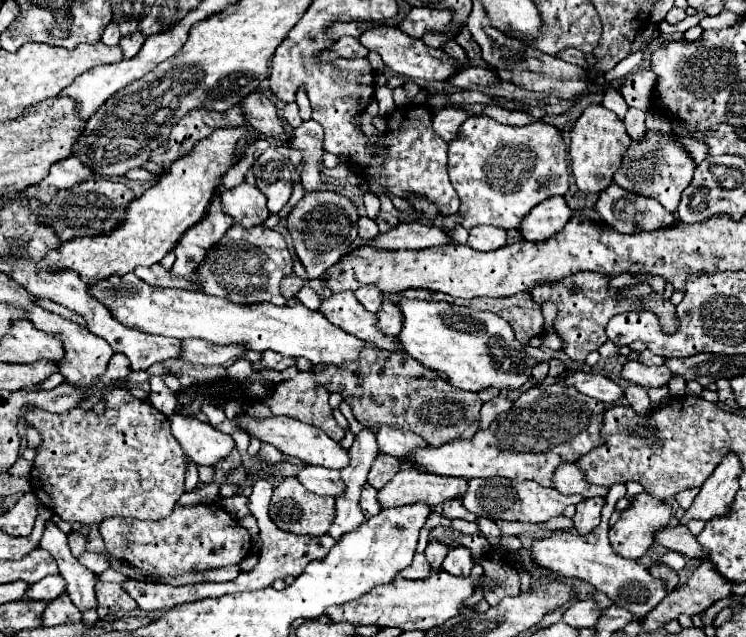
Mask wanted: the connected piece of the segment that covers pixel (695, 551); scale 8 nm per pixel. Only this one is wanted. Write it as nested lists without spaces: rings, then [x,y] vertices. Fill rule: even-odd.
[[[677,525],[673,529],[665,527],[665,529],[657,531],[655,541],[665,545],[671,551],[677,551],[677,553],[689,557],[689,559],[707,559],[709,557],[709,551],[705,551],[705,547],[701,547],[697,543],[697,539],[693,537],[693,533],[683,525]]]

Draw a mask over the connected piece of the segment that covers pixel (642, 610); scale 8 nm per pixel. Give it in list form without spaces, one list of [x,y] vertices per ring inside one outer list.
[[[619,483],[614,485],[609,489],[606,496],[606,503],[601,511],[601,525],[597,529],[593,529],[591,533],[587,533],[583,537],[577,535],[577,533],[571,533],[571,531],[557,531],[557,533],[553,533],[547,539],[535,541],[533,543],[533,555],[535,555],[535,561],[539,565],[559,573],[561,577],[575,577],[575,579],[591,583],[597,591],[605,593],[615,605],[631,611],[633,615],[647,615],[667,595],[665,583],[655,579],[641,563],[629,561],[629,559],[617,555],[613,551],[609,539],[607,539],[612,512],[617,501],[625,497],[625,495],[625,484]]]

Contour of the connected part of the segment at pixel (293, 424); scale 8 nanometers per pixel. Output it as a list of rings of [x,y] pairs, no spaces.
[[[239,413],[239,415],[235,415],[235,419],[237,419],[237,425],[245,433],[249,433],[249,437],[257,437],[263,443],[271,443],[281,453],[299,457],[309,465],[321,465],[321,467],[329,467],[329,469],[343,469],[349,465],[349,453],[345,449],[341,449],[337,441],[333,441],[331,437],[327,437],[321,429],[317,429],[313,425],[305,425],[305,423],[291,419],[291,417],[257,419],[257,417],[251,417],[247,413]]]

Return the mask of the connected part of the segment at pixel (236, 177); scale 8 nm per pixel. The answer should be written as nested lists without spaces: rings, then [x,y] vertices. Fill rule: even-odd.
[[[261,137],[261,139],[257,141],[257,143],[253,143],[253,145],[250,145],[245,155],[246,157],[244,157],[243,159],[241,159],[241,161],[239,161],[239,163],[231,167],[223,177],[223,188],[231,189],[236,185],[242,183],[244,181],[245,172],[247,172],[253,164],[253,155],[255,151],[259,148],[265,151],[267,147],[269,147],[269,141],[267,141],[267,139],[263,139],[263,137]]]

